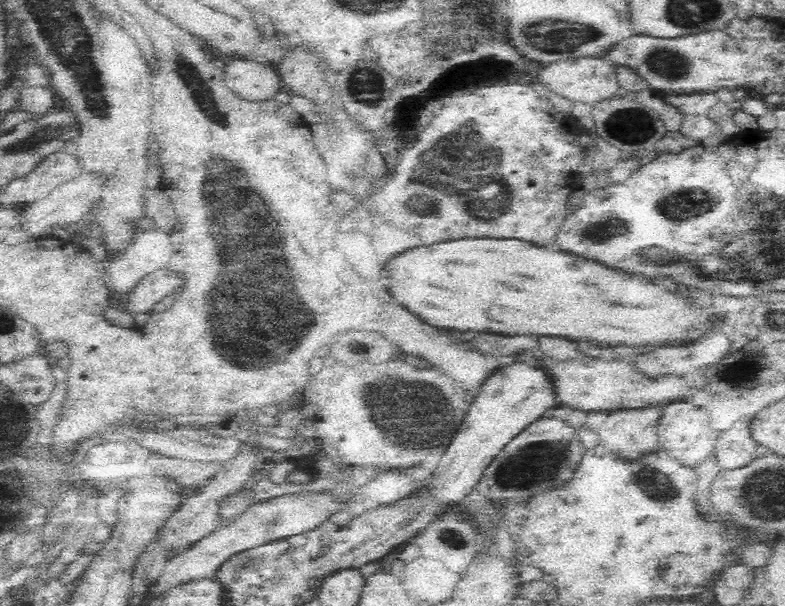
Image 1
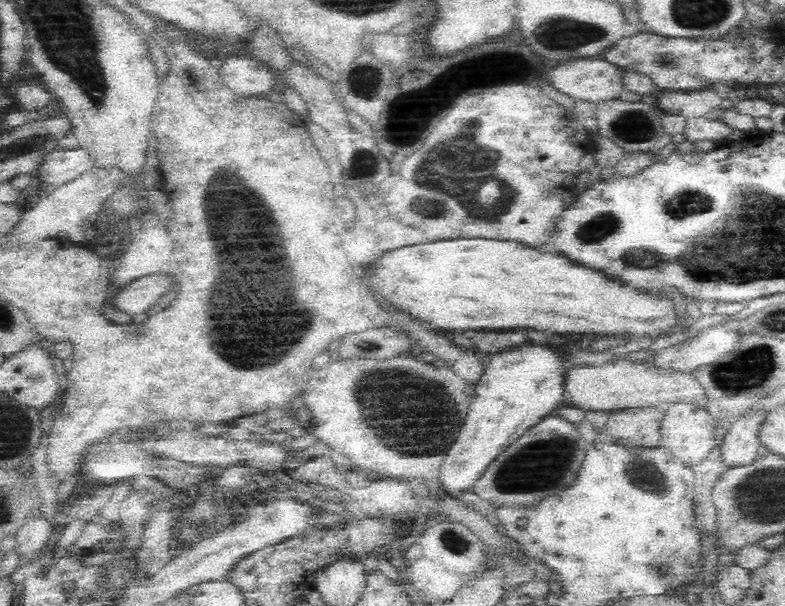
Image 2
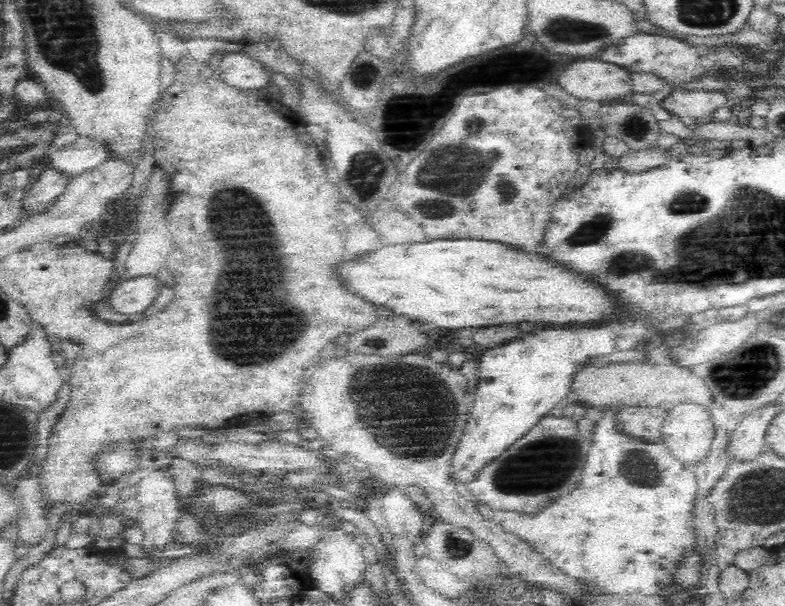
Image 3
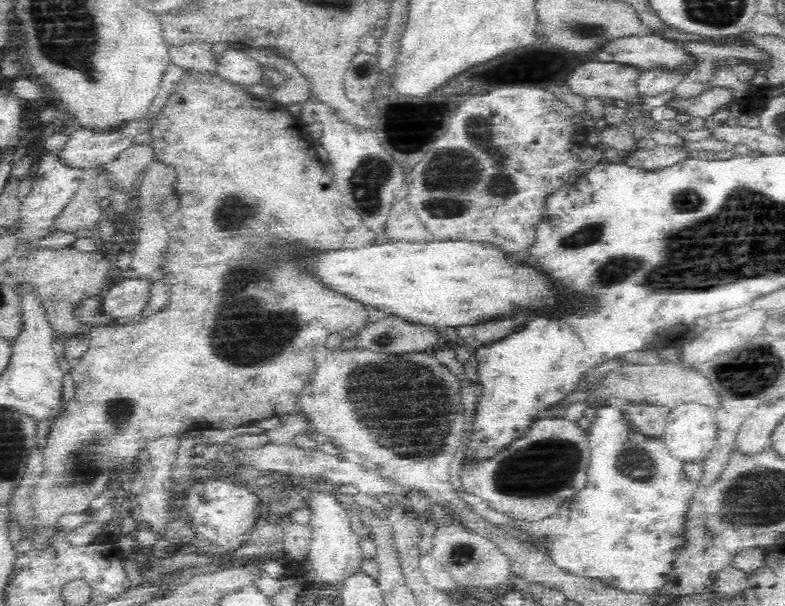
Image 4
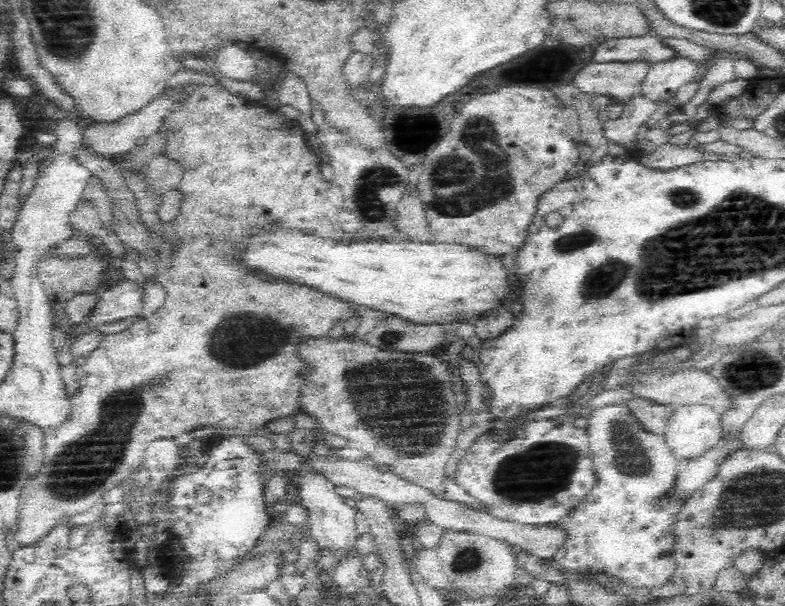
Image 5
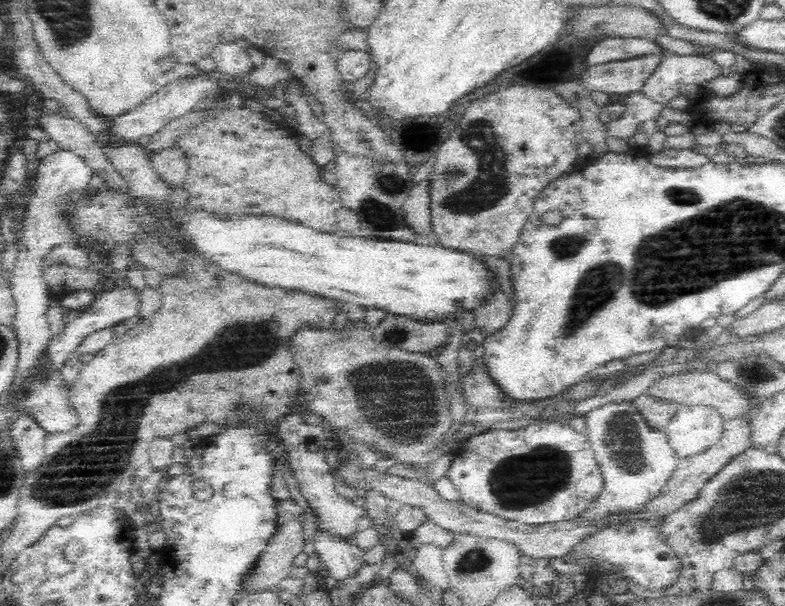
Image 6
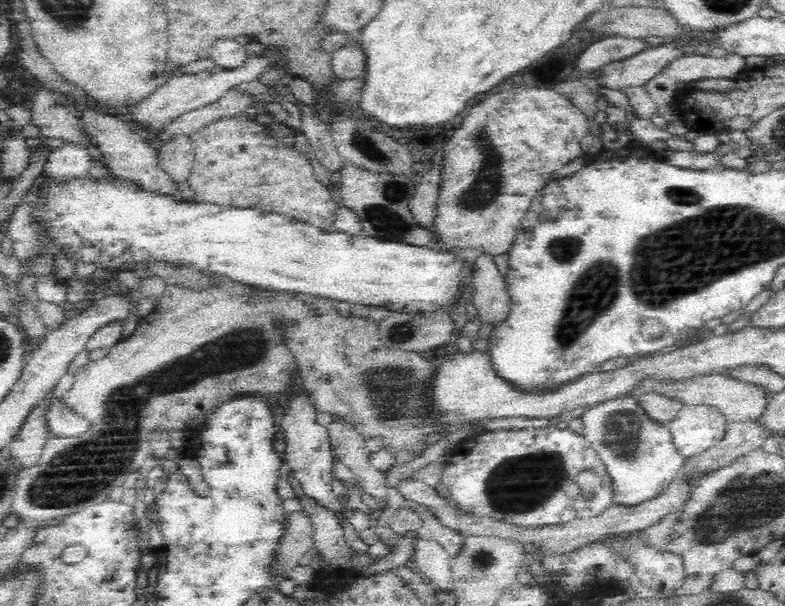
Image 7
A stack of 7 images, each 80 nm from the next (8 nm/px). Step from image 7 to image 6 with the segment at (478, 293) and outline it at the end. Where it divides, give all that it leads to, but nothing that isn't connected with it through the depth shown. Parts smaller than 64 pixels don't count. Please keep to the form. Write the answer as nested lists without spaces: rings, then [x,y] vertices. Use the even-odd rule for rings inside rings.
[[[500,292],[492,296],[488,306],[478,308],[474,312],[476,328],[479,328],[482,334],[488,337],[496,334],[500,328],[504,328],[510,322],[510,316],[512,316],[512,306],[506,302],[506,296]]]

